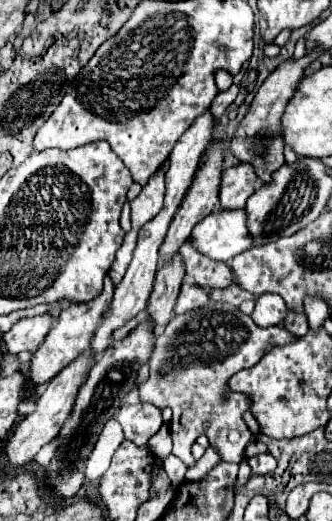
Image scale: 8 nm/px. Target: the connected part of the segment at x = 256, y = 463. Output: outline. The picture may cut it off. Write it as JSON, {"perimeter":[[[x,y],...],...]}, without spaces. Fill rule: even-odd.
{"perimeter":[[[260,453],[256,457],[248,457],[248,465],[252,469],[252,473],[256,475],[266,475],[266,473],[272,473],[278,465],[276,457],[272,453]]]}

